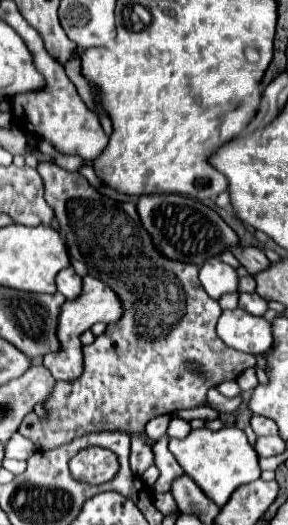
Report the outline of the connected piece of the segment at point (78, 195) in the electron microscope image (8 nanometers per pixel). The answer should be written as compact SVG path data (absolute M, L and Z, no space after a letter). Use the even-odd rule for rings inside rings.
M41 161L41 163L37 165L37 173L39 173L41 179L43 179L43 185L45 185L45 199L47 199L47 203L51 205L51 209L55 211L55 217L57 217L57 221L59 221L59 227L61 227L61 233L63 233L63 237L65 237L65 241L67 241L67 247L69 247L71 257L77 259L77 261L81 261L81 263L85 263L89 275L99 277L101 281L105 281L105 283L119 295L125 313L123 313L123 317L121 317L119 321L107 325L105 333L99 335L93 345L83 347L83 357L85 357L85 371L83 371L83 375L81 375L79 379L75 379L75 383L59 381L59 383L55 385L55 391L53 391L51 399L45 403L45 409L49 411L49 417L41 421L35 413L29 413L29 415L23 419L23 423L21 423L21 427L19 427L19 433L21 433L23 437L31 439L37 449L53 449L53 447L59 447L59 445L65 445L65 443L73 441L75 437L81 437L81 435L87 435L87 433L95 433L95 431L105 431L105 429L129 431L129 435L131 435L131 433L143 433L143 431L145 431L145 425L147 425L153 417L165 415L165 413L175 413L175 411L189 409L189 407L205 405L205 395L207 395L207 391L209 391L211 387L215 387L215 385L219 385L219 383L223 383L223 381L237 379L247 367L253 367L253 365L255 365L255 357L253 357L253 355L239 353L239 351L227 347L227 345L217 337L215 325L217 325L217 319L219 319L219 315L221 315L223 311L221 311L219 303L217 303L215 299L211 299L211 297L203 291L203 285L199 283L199 277L197 277L199 269L197 269L195 265L189 265L189 263L177 263L177 261L163 259L163 257L157 253L157 249L155 249L153 243L151 243L151 237L147 235L147 231L145 231L143 225L141 225L141 219L139 219L139 215L137 215L135 203L115 203L115 201L111 201L111 199L99 195L79 173L69 173L69 171L65 171L65 169L61 169L61 167L53 165L53 163L43 163L43 161ZM189 363L199 365L201 372L195 371L195 373L193 373L189 371L187 368Z

